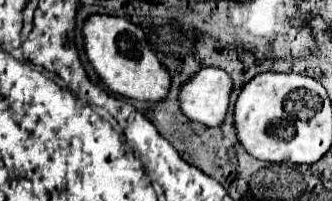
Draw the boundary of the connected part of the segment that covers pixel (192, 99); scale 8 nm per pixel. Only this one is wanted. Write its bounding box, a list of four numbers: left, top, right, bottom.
[181,67,233,127]

